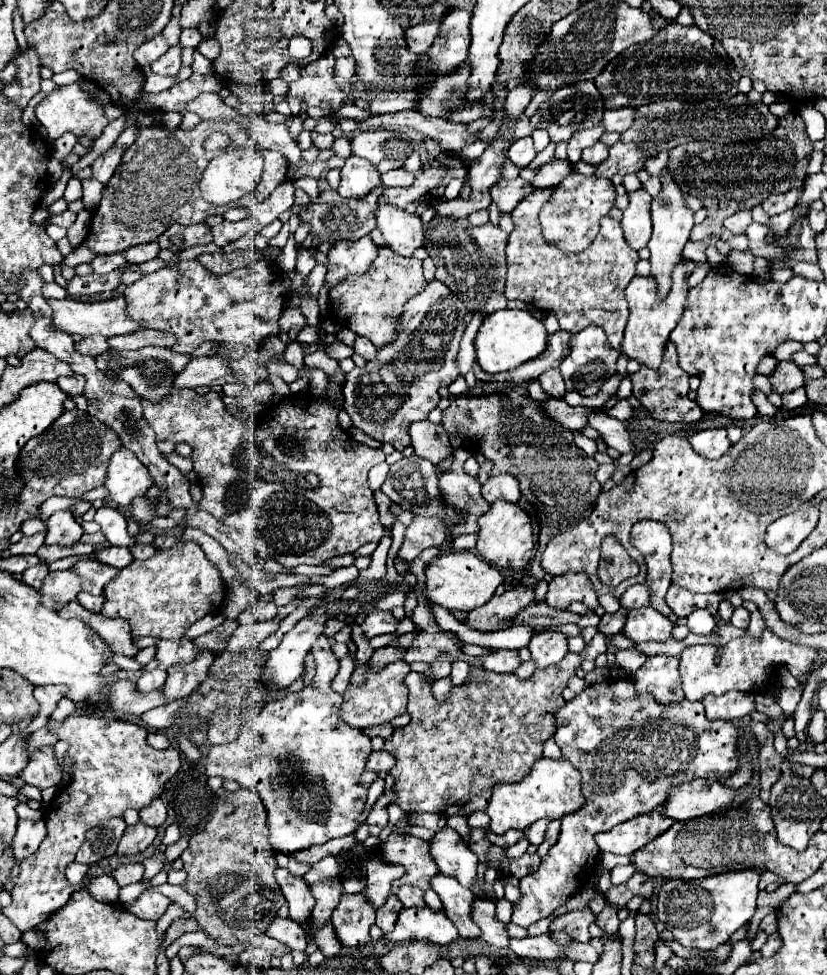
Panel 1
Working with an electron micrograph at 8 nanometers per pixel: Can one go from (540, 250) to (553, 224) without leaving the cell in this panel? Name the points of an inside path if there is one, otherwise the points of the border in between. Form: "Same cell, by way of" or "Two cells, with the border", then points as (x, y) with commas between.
Two cells, with the border (553, 188), (550, 200), (544, 203), (539, 214), (542, 235), (548, 243), (555, 245), (560, 251), (566, 253), (584, 251)

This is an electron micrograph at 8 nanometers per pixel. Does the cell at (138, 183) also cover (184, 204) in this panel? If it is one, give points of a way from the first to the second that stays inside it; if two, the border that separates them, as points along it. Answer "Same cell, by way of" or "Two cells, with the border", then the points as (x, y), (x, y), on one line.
Same cell, by way of (161, 190)

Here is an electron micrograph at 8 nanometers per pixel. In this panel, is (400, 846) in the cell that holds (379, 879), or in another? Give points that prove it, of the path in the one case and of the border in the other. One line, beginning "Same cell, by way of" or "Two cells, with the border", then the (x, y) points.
Two cells, with the border (374, 853), (383, 862), (400, 864), (406, 868), (406, 875), (401, 876), (393, 884), (391, 894)

